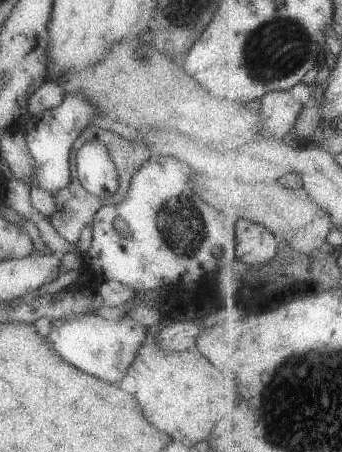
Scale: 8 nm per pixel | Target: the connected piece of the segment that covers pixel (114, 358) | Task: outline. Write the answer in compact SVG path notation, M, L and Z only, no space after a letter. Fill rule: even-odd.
M94 313L81 319L75 317L70 320L53 320L44 330L45 338L65 362L116 385L120 385L123 378L128 378L128 368L146 340L148 332L149 328L127 314L121 320L113 321Z

